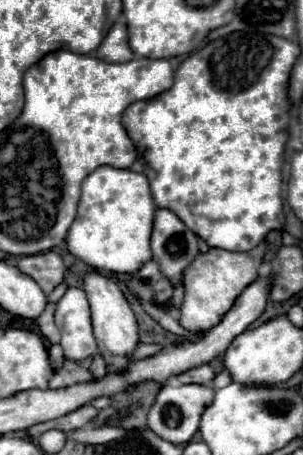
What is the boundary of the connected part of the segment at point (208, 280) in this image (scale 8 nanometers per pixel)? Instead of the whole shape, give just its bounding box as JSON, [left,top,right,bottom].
[181,242,267,334]

